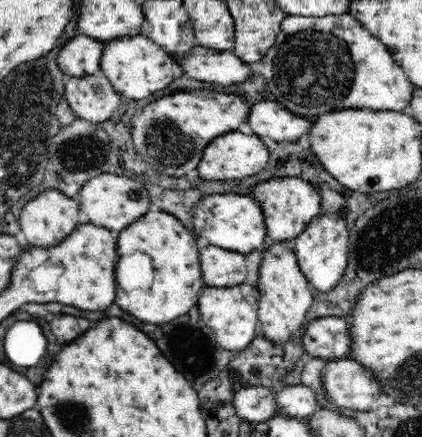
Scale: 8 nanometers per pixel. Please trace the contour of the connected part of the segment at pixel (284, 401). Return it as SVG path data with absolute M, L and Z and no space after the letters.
M306 385L281 386L275 395L275 402L281 415L308 419L318 405L314 393Z

